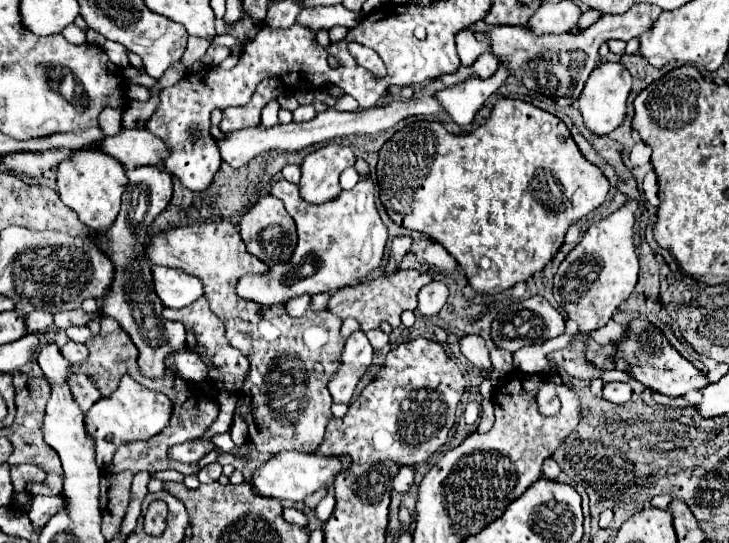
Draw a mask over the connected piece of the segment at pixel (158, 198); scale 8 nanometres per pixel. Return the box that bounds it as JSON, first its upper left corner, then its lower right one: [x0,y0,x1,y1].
[90,166,186,378]

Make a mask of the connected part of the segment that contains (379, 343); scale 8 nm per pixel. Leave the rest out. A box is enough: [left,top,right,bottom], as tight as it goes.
[366,330,388,350]

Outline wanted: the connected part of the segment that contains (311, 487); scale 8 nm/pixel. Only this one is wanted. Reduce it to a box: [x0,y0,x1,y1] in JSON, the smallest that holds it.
[254,452,350,500]

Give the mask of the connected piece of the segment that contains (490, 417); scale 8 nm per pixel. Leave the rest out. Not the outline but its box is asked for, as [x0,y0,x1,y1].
[478,398,494,432]

